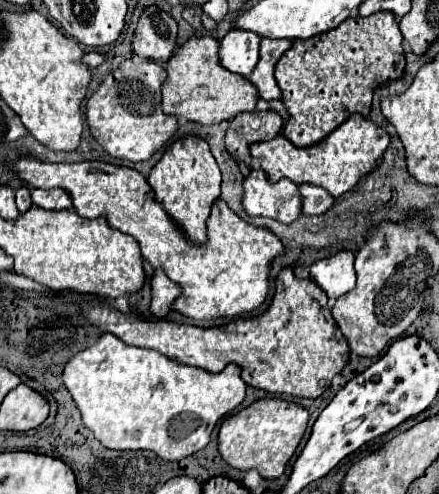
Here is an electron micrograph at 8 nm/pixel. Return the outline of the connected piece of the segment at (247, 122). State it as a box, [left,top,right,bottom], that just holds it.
[226,111,282,167]

